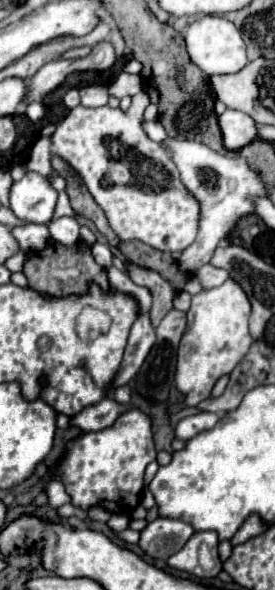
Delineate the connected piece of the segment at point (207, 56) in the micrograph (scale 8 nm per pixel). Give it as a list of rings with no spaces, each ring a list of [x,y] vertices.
[[[202,16],[196,22],[188,24],[182,30],[182,36],[184,36],[184,42],[186,42],[186,50],[190,54],[190,60],[206,76],[234,74],[234,72],[240,72],[248,64],[246,46],[244,46],[240,30],[230,20],[226,20],[222,16]]]

